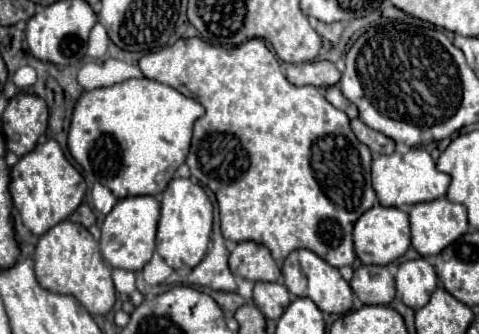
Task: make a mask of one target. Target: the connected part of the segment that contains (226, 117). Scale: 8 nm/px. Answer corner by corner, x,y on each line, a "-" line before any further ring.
201,37
179,39
171,47
165,47
157,53
149,53
149,55
141,57
139,69
143,71
143,75
147,79
165,83
165,85
177,89
179,93
183,93
185,97
195,97
205,107
205,115
195,123
191,151
189,151
185,163
189,165
191,177
195,177
201,185
209,187
215,193
217,203
219,203
219,215
221,215
221,233
225,239
231,239
235,243
239,243
239,241
263,243
271,251
271,255
277,263
281,263
293,249
301,249
301,247
317,253
321,259
325,259
333,267
351,265
355,261
353,235
351,235
353,225
359,219
359,215
363,215
367,209
371,209
377,203
377,199
375,199
375,191
371,187
371,151
367,145
363,145
353,135
353,131
349,127
349,117
343,111
335,109
313,85
307,85
307,87
291,85
285,79
285,75
281,73
279,61
275,59
275,55
267,49
267,45
261,39
251,39
251,41
245,41
245,43
232,46
229,49
223,49
221,45
211,45
211,43
203,41

